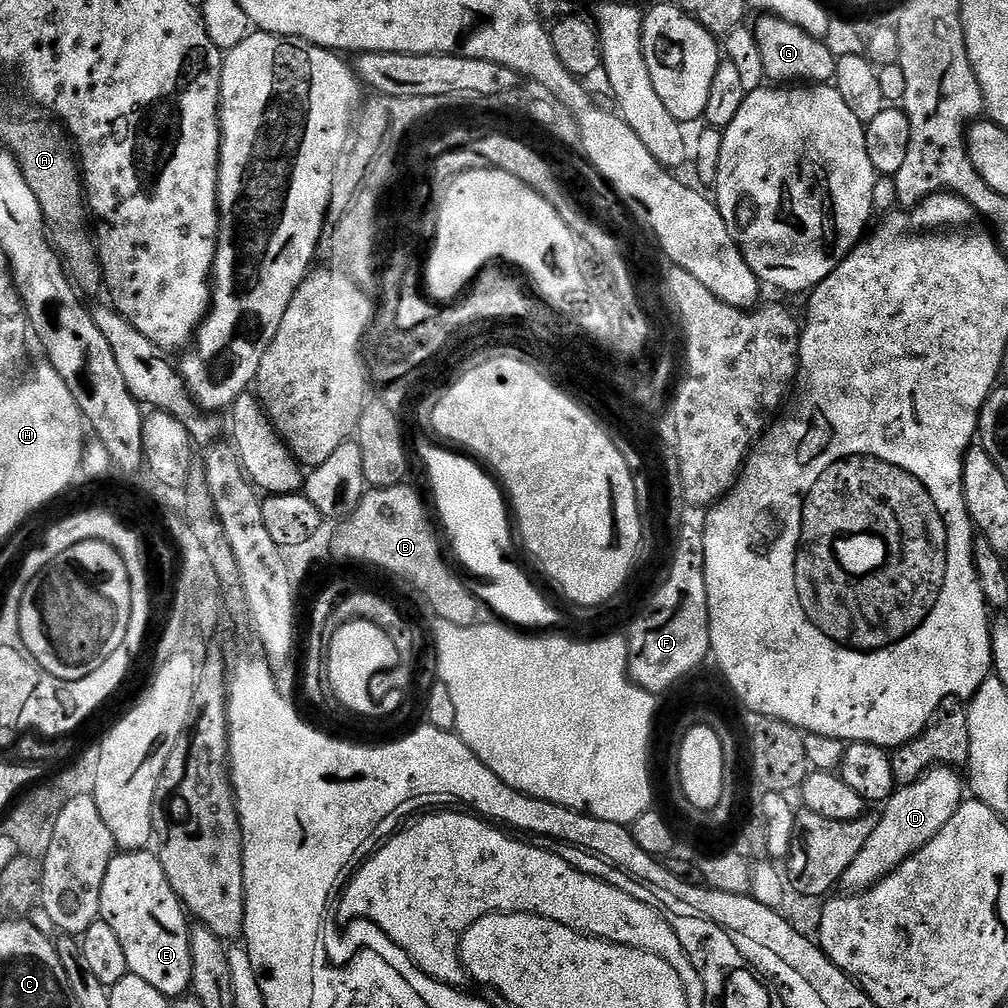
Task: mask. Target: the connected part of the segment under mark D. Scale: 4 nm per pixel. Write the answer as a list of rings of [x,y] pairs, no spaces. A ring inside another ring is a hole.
[[[937,766],[919,776],[913,784],[897,787],[883,805],[884,813],[879,813],[874,834],[866,838],[862,854],[858,854],[850,870],[846,870],[842,881],[843,887],[848,887],[845,889],[871,888],[882,877],[889,876],[899,864],[906,862],[922,846],[926,846],[926,842],[930,842],[930,838],[934,838],[934,834],[938,834],[938,830],[942,830],[942,826],[950,822],[950,818],[954,818],[958,806],[966,799],[965,777],[956,772],[959,771],[952,766]]]

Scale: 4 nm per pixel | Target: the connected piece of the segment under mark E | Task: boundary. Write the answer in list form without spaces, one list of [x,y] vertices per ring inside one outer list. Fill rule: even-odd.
[[[120,850],[113,855],[102,882],[100,919],[117,935],[131,975],[150,982],[158,994],[169,998],[181,997],[191,989],[190,916],[174,894],[155,851]]]

